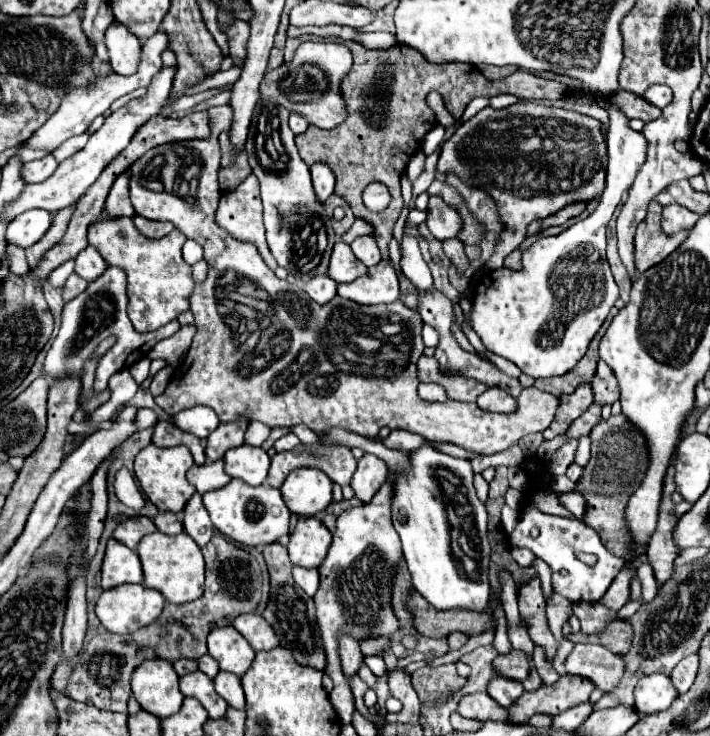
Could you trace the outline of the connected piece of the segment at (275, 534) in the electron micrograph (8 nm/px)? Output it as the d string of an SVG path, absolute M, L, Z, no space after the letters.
M231 479L223 489L211 491L203 495L203 503L211 515L213 525L229 539L249 545L263 547L275 543L281 535L289 533L289 509L283 505L283 497L279 489L263 483L259 487L251 487L241 479Z

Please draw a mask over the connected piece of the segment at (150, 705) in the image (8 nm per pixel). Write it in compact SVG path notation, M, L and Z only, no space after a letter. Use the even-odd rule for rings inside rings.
M165 659L143 661L131 675L131 689L139 705L159 719L175 715L185 699L179 691L179 675Z

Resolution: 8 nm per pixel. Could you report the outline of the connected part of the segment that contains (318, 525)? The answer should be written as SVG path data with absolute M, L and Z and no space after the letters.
M301 517L289 539L289 559L293 565L317 569L327 557L331 531L315 517Z

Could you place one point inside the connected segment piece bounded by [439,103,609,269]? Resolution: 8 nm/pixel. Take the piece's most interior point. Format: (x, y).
(534, 159)

